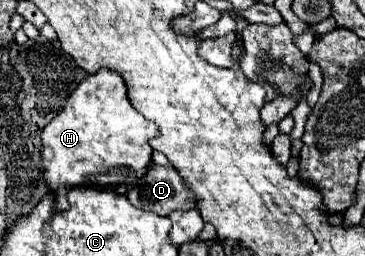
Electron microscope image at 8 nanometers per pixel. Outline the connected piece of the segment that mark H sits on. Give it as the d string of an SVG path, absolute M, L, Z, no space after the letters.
M99 70L93 76L85 76L83 82L69 94L63 110L43 128L41 132L41 160L45 168L45 182L51 194L55 194L55 212L63 212L69 208L67 192L75 186L95 188L95 190L113 190L113 192L127 192L139 182L139 176L143 176L143 168L151 164L151 148L149 140L157 136L155 124L145 120L143 114L135 112L131 108L131 102L127 100L127 88L119 74L111 70Z

